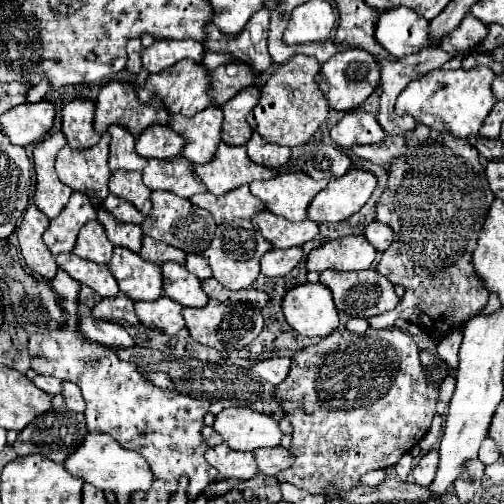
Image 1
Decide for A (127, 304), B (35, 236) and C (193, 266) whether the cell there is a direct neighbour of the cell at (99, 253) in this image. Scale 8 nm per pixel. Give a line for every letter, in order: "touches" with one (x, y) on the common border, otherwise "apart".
A: apart
B: apart
C: apart

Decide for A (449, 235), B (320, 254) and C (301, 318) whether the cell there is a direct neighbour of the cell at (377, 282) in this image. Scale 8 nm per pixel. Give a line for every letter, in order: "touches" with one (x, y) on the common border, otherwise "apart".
A: touches (385, 276)
B: touches (344, 270)
C: touches (331, 296)

